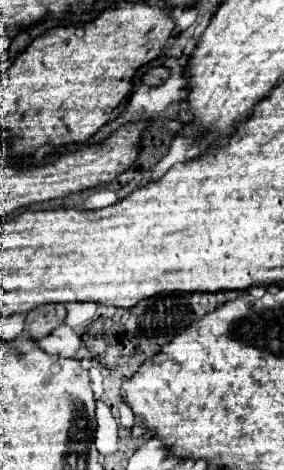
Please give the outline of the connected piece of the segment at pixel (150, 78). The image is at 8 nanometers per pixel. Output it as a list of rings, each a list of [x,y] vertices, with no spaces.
[[[151,67],[141,77],[141,83],[149,85],[149,87],[155,87],[155,85],[161,85],[167,77],[169,77],[169,69],[167,67]]]

